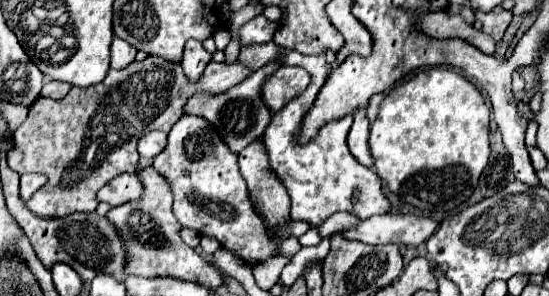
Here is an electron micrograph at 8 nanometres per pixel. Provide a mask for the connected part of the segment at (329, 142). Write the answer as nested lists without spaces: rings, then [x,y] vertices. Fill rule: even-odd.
[[[273,41],[265,43],[265,45],[247,45],[241,49],[239,53],[241,63],[245,63],[245,67],[252,71],[256,71],[265,64],[279,59],[283,65],[301,65],[303,69],[307,69],[311,73],[311,85],[299,95],[295,97],[289,105],[285,105],[279,113],[275,113],[271,117],[269,127],[265,129],[263,141],[269,153],[269,165],[271,169],[281,177],[281,181],[285,183],[289,197],[291,197],[291,217],[293,219],[305,219],[309,223],[313,223],[315,227],[319,227],[325,219],[329,219],[333,213],[337,211],[349,211],[353,215],[357,215],[359,219],[369,219],[369,215],[377,215],[377,213],[387,213],[389,211],[389,201],[383,197],[381,193],[381,179],[373,169],[363,167],[361,163],[357,163],[357,159],[353,159],[349,147],[347,147],[347,133],[349,127],[353,123],[353,117],[347,115],[335,123],[325,125],[317,139],[309,141],[305,147],[295,143],[295,133],[297,127],[305,115],[305,111],[313,105],[321,85],[325,83],[331,65],[327,65],[325,55],[301,55],[297,51],[287,51],[283,47],[277,47]],[[359,191],[359,199],[351,201],[351,195]]]

